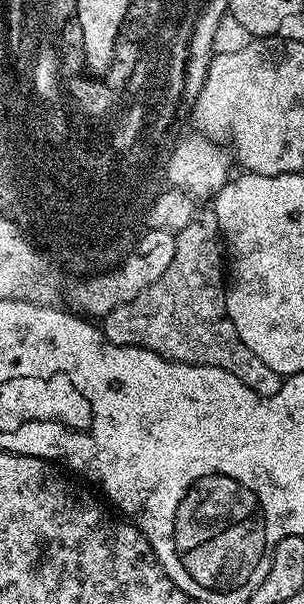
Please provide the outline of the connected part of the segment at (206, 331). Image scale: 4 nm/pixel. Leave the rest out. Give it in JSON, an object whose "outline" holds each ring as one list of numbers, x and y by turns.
{"outline":[[198,212,193,221,176,234,175,259,171,259,171,267,167,267,163,276,155,279,147,291,135,295,131,303,112,309,103,319,103,332,111,343,150,349,167,361,219,367,235,375,235,379,251,387,251,391,260,397,266,397,279,391,283,377,271,371,255,351,247,348,247,343,239,339,227,315,227,273,223,268,222,254,220,257,213,250,216,229,215,214]]}

